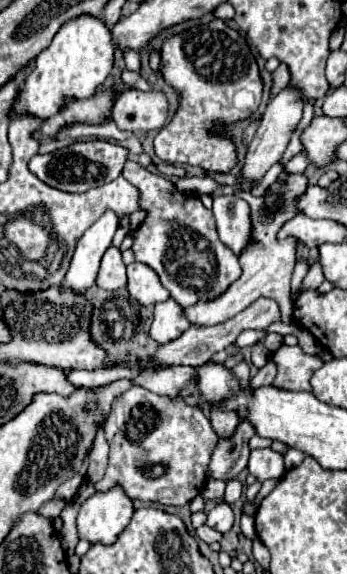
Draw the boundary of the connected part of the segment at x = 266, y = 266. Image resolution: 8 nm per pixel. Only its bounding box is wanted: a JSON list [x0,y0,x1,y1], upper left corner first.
[184,175,308,325]

